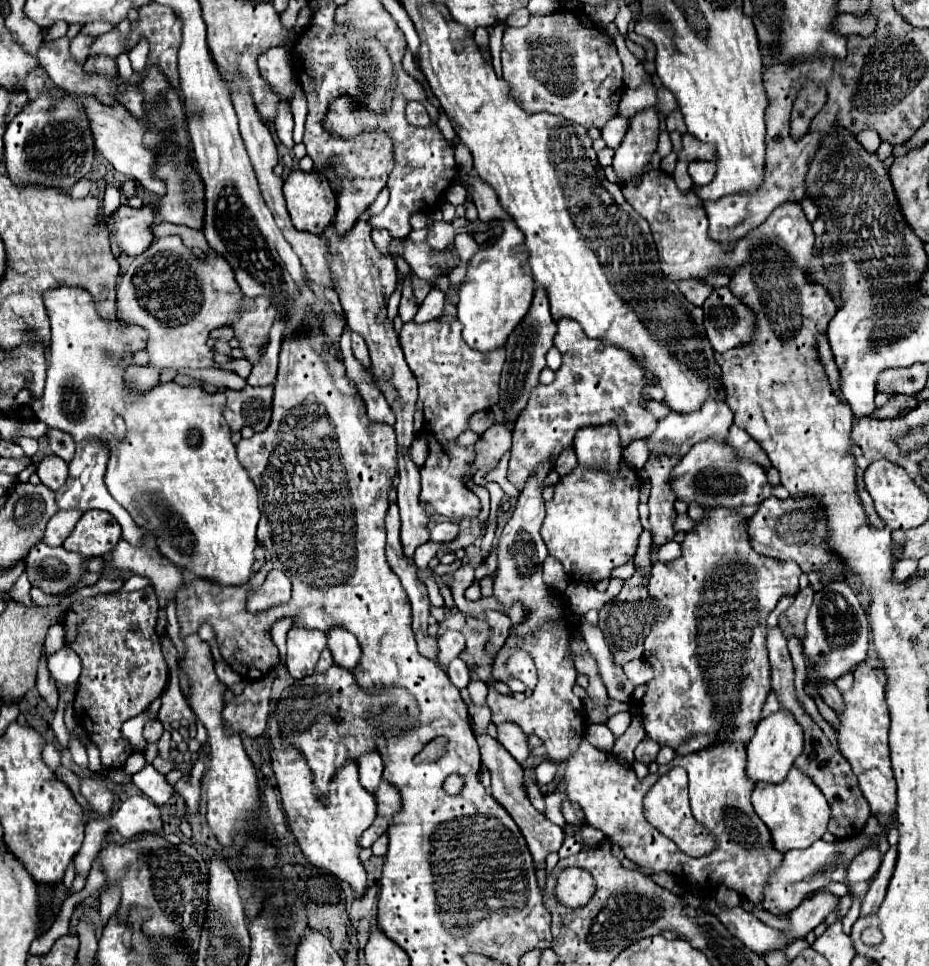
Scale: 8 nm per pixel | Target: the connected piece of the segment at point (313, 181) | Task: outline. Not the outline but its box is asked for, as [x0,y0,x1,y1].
[283,171,337,235]

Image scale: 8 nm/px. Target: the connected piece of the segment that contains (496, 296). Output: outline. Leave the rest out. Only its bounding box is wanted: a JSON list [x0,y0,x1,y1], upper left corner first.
[457,221,535,353]

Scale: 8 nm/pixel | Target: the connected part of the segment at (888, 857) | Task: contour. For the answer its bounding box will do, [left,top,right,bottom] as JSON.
[861,847,897,915]

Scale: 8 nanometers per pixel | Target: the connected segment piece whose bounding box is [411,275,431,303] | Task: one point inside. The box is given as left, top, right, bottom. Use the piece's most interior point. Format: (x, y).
(420, 288)

